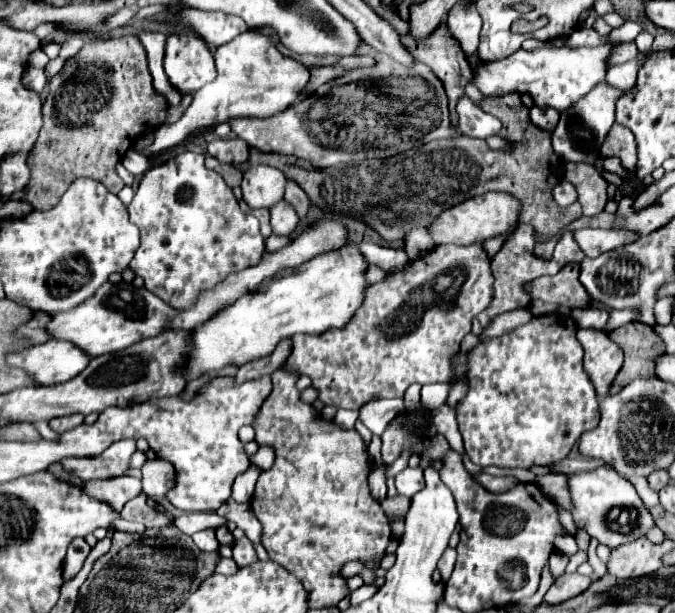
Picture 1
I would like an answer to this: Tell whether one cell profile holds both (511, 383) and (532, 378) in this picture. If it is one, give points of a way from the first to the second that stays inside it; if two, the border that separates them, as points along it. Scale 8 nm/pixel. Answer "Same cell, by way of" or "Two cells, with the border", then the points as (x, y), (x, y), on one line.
Same cell, by way of (525, 383)

